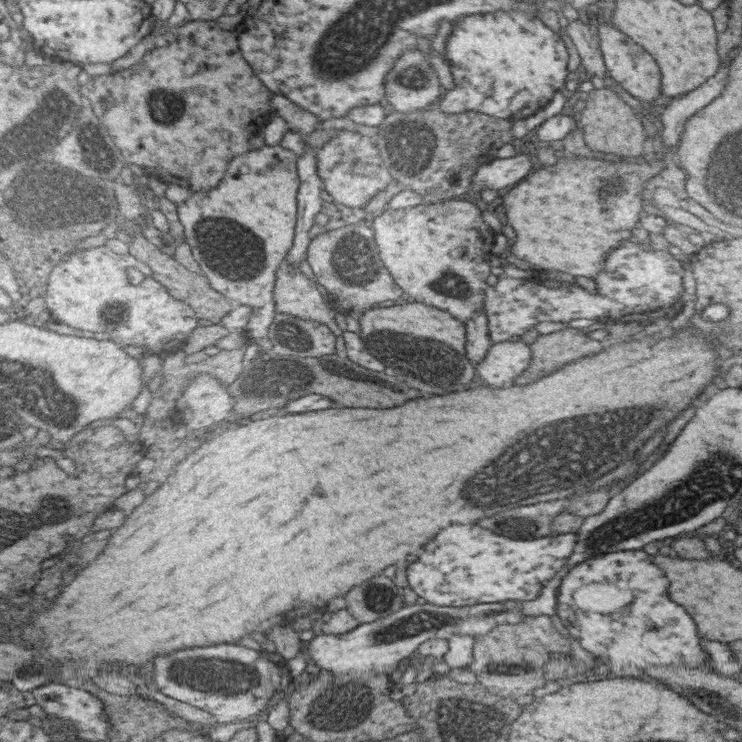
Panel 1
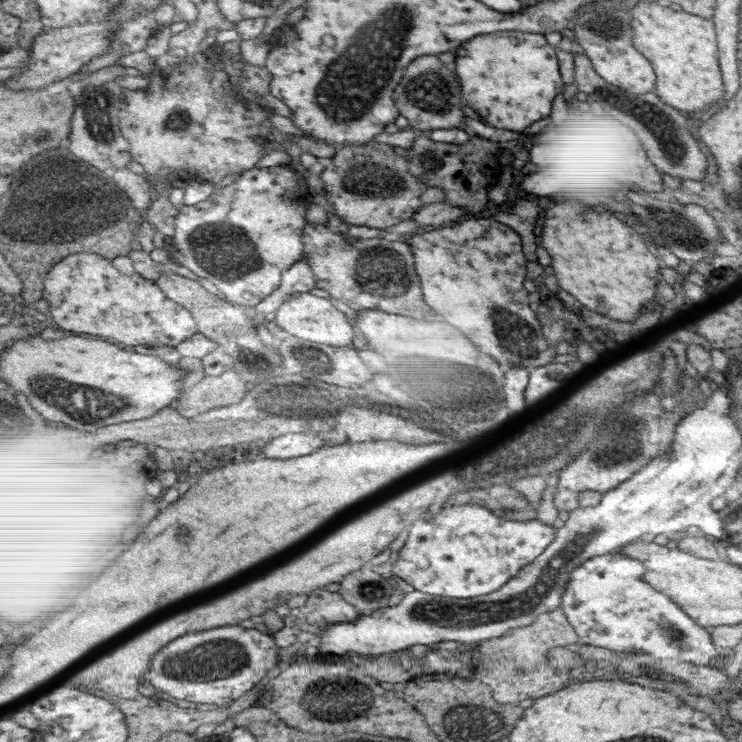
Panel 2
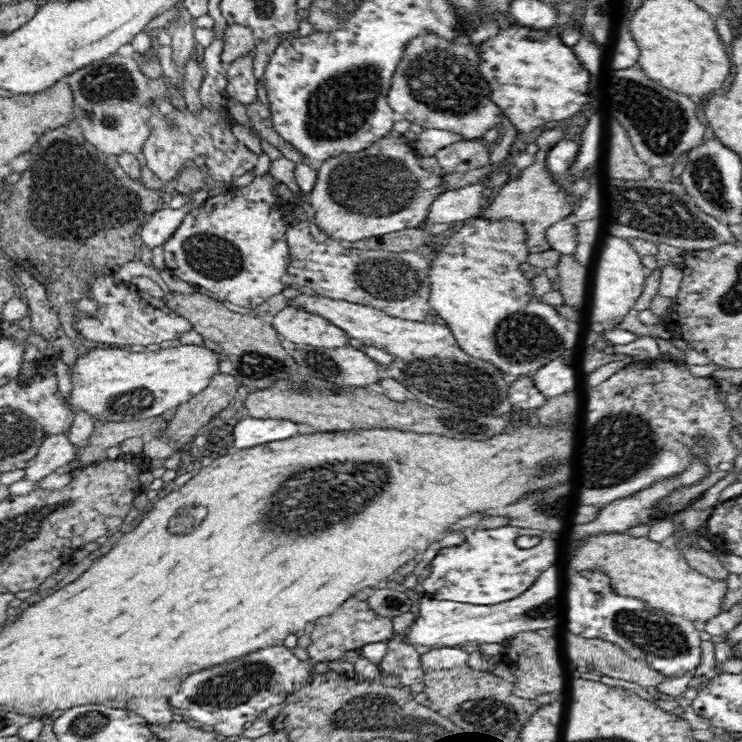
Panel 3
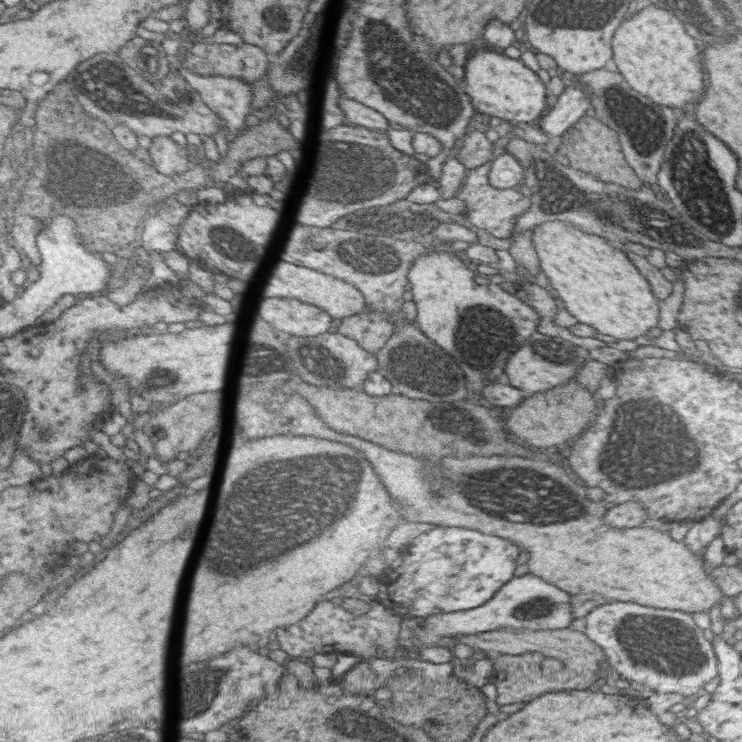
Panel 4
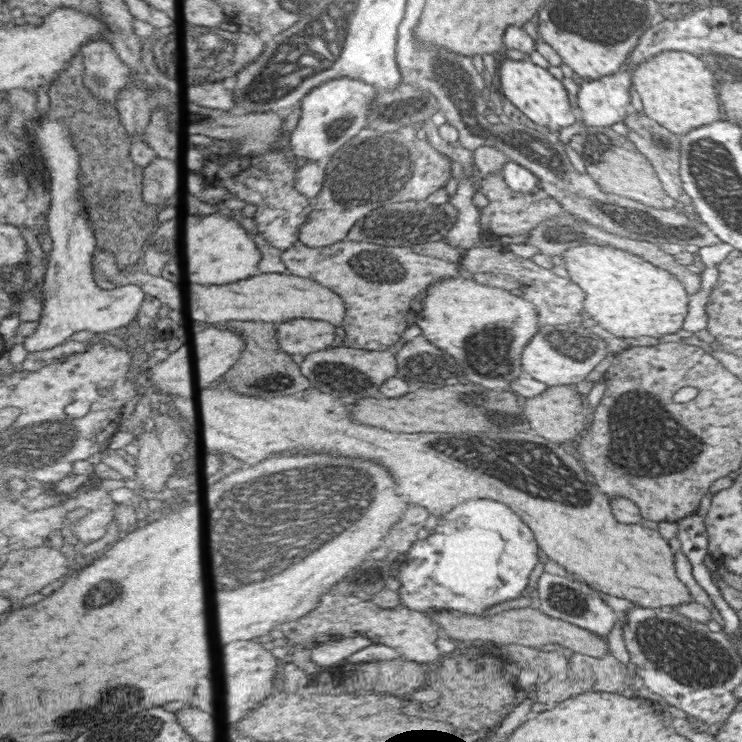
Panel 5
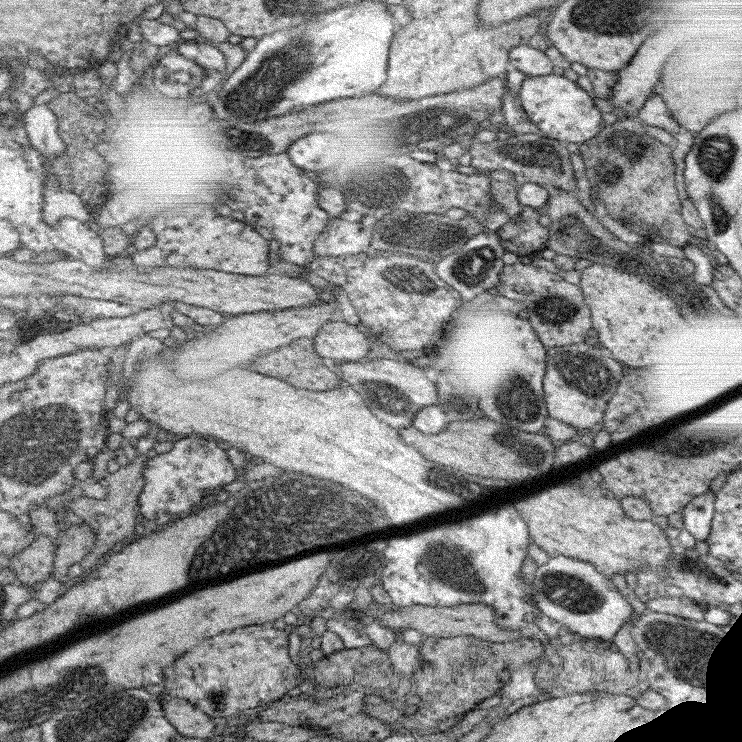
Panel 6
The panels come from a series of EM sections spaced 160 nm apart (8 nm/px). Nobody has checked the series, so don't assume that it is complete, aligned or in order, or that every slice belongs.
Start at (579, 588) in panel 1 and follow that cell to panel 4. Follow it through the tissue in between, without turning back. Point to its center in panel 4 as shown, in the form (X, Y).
(658, 649)

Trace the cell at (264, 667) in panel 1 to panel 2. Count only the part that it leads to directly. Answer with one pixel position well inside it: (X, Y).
(210, 668)

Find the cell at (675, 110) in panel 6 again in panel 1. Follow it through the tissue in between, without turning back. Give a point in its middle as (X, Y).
(681, 38)

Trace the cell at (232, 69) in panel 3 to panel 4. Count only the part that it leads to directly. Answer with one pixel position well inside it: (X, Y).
(228, 98)

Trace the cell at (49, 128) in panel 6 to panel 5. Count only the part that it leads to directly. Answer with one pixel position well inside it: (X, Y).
(73, 305)

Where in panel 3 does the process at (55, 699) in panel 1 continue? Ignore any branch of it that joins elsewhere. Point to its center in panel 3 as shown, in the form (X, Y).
(120, 741)

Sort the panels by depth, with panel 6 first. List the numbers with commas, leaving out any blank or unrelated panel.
6, 5, 4, 3, 2, 1

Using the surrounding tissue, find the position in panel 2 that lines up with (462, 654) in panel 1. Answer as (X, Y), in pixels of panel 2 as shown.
(461, 654)

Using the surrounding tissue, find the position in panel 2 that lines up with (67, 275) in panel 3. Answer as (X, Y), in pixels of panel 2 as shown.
(55, 274)

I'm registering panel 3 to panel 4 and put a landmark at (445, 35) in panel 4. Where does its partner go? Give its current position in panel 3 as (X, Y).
(477, 33)

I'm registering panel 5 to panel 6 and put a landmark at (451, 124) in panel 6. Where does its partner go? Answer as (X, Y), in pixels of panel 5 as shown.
(451, 104)

